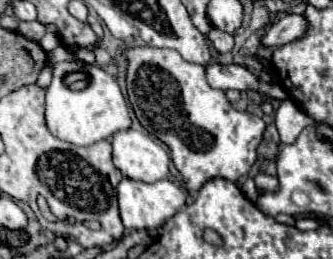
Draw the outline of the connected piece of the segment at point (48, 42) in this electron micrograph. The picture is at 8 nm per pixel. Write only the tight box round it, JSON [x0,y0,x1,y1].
[38,26,60,56]

